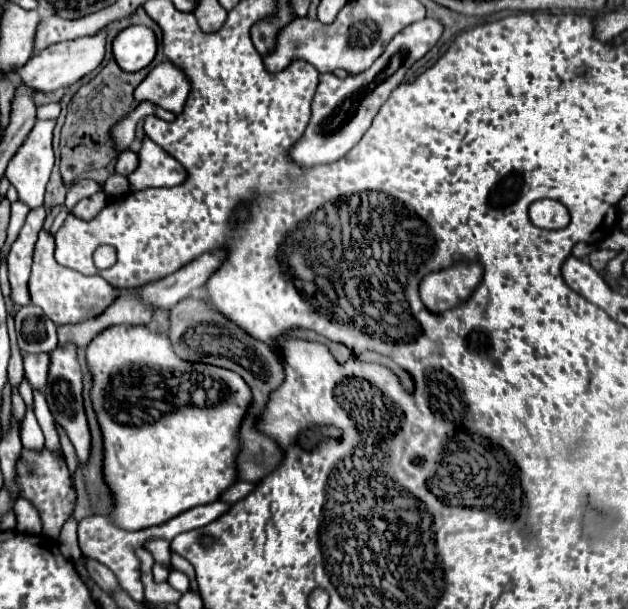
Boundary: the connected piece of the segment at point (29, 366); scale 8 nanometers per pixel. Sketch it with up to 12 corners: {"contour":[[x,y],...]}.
{"contour":[[49,353],[23,355],[31,387],[43,389],[49,373]]}

